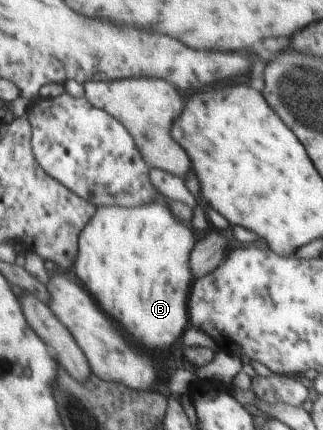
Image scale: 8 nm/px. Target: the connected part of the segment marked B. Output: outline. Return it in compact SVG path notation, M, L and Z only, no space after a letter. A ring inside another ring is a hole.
M165 201L135 209L99 206L96 215L81 232L80 251L73 270L85 283L89 293L93 293L101 309L109 313L113 319L117 319L127 329L127 333L131 333L133 339L141 341L139 345L147 347L149 351L165 351L167 347L177 343L177 339L189 325L187 301L193 283L189 257L191 251L195 249L195 243L197 243L195 233L173 217Z

